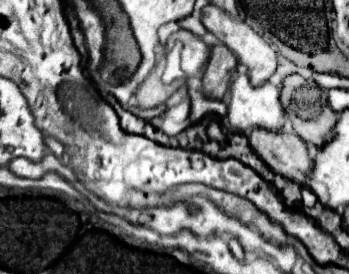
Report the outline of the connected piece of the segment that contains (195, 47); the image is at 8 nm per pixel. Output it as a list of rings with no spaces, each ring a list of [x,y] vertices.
[[[178,30],[174,36],[176,36],[176,40],[180,40],[184,44],[184,50],[182,50],[184,72],[192,74],[192,76],[200,74],[210,58],[210,46],[204,44],[202,38],[194,36],[188,30]]]

